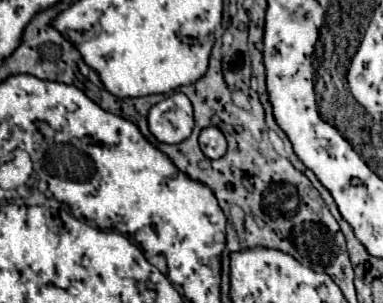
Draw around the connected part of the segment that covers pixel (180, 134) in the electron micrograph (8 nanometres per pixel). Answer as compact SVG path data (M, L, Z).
M174 93L150 109L148 125L162 143L180 143L190 137L194 127L192 105L184 93Z

